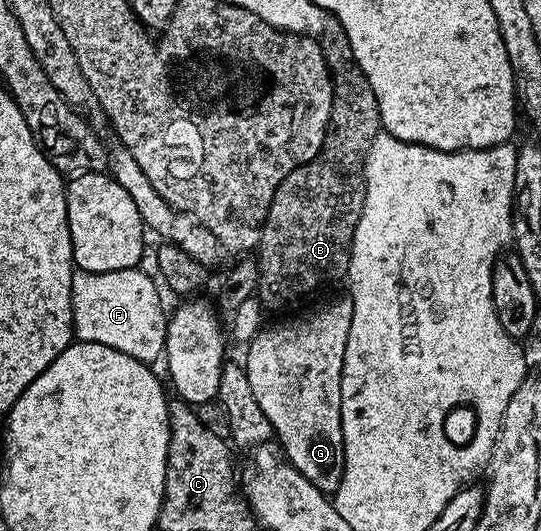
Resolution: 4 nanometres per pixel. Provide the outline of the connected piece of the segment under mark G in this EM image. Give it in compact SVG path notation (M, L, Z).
M342 296L306 318L266 325L249 341L243 357L251 392L271 420L284 457L326 496L338 493L345 471L341 385L352 315L353 299Z

